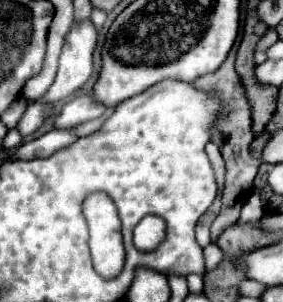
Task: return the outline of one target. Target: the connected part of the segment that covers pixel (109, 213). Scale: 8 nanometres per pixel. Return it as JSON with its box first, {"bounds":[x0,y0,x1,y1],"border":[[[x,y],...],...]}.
{"bounds":[83,193,125,277],"border":[[[91,193],[83,207],[89,227],[93,267],[103,277],[115,277],[123,269],[125,261],[123,237],[116,237],[116,231],[121,231],[117,209],[105,193]]]}

